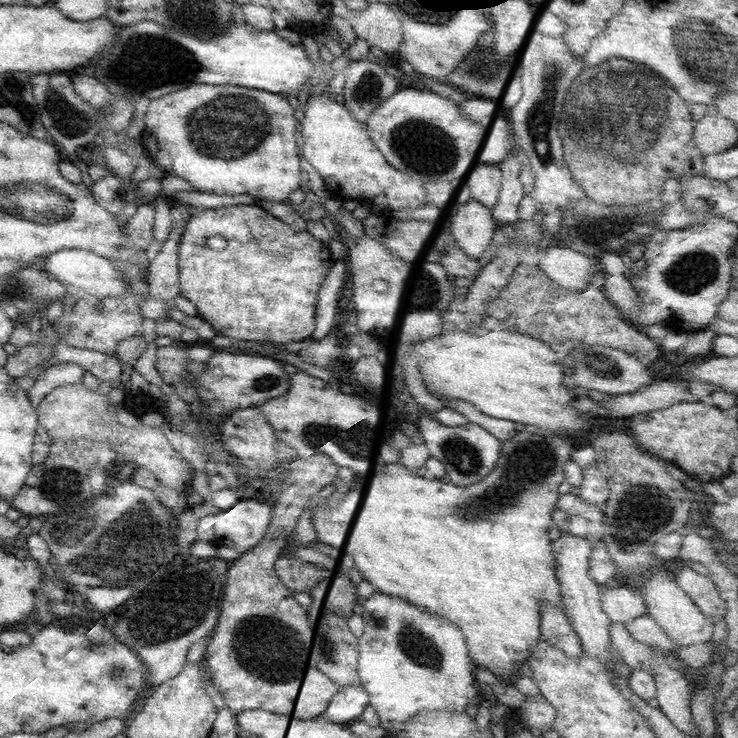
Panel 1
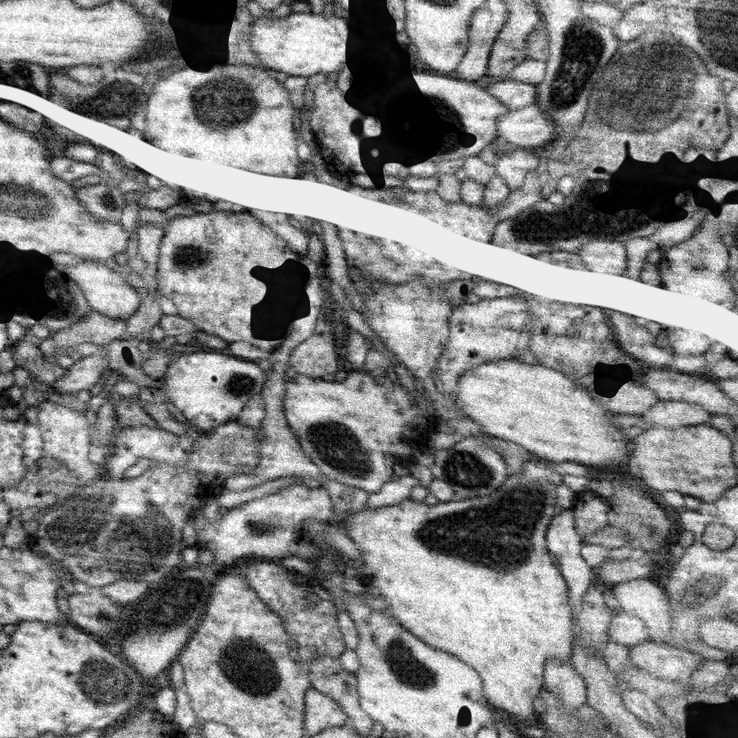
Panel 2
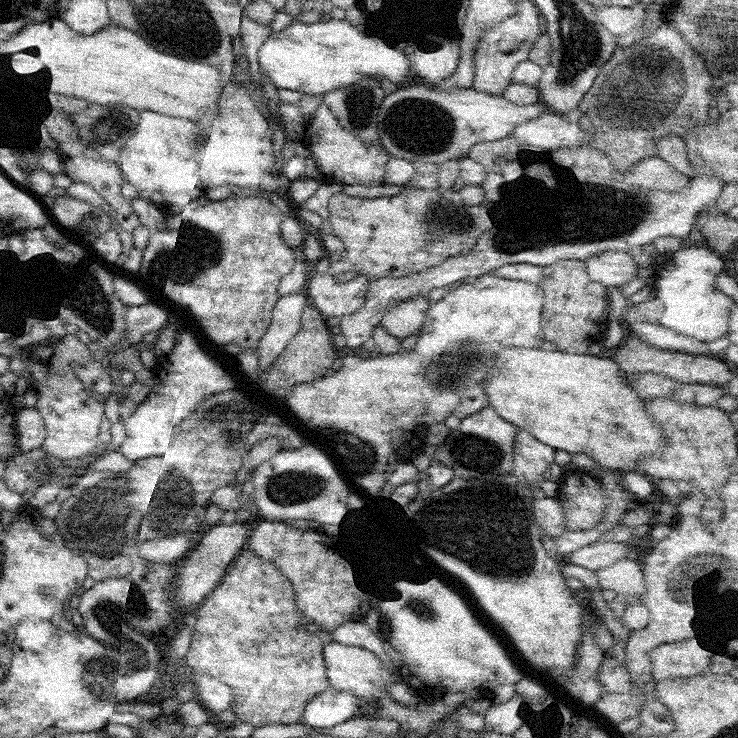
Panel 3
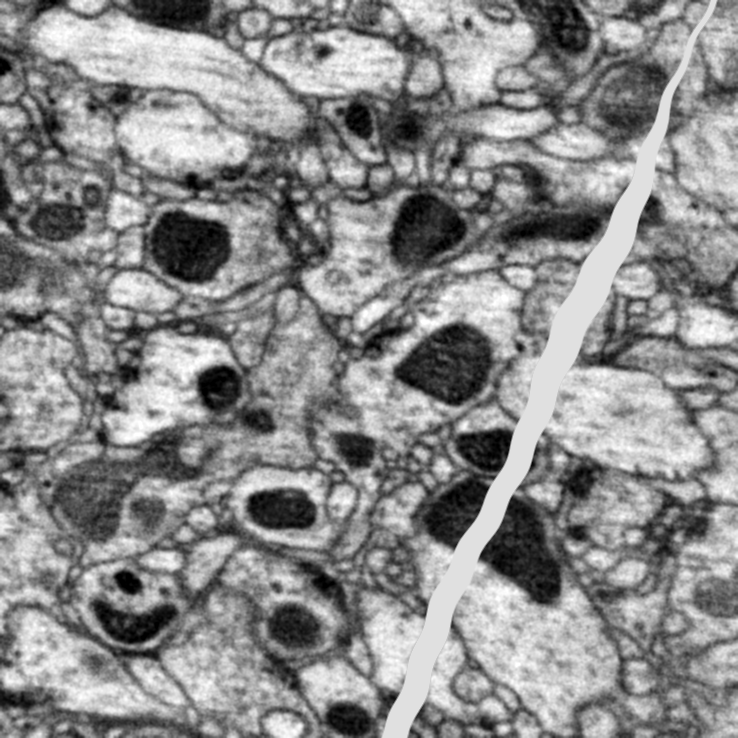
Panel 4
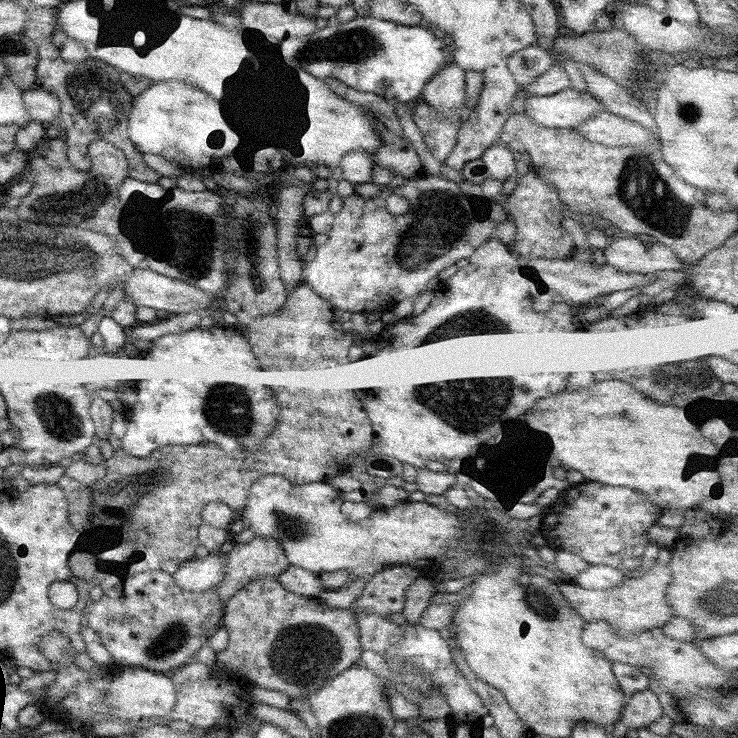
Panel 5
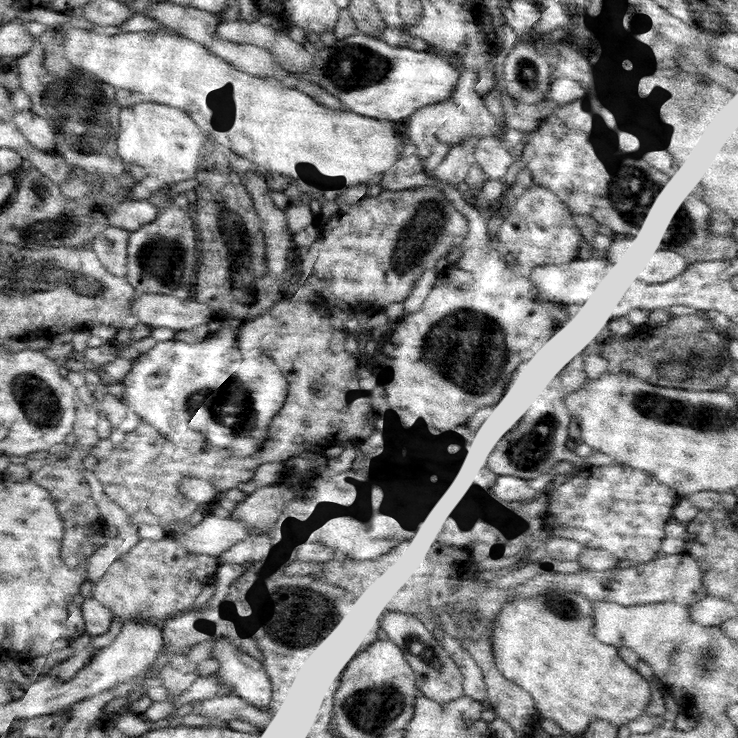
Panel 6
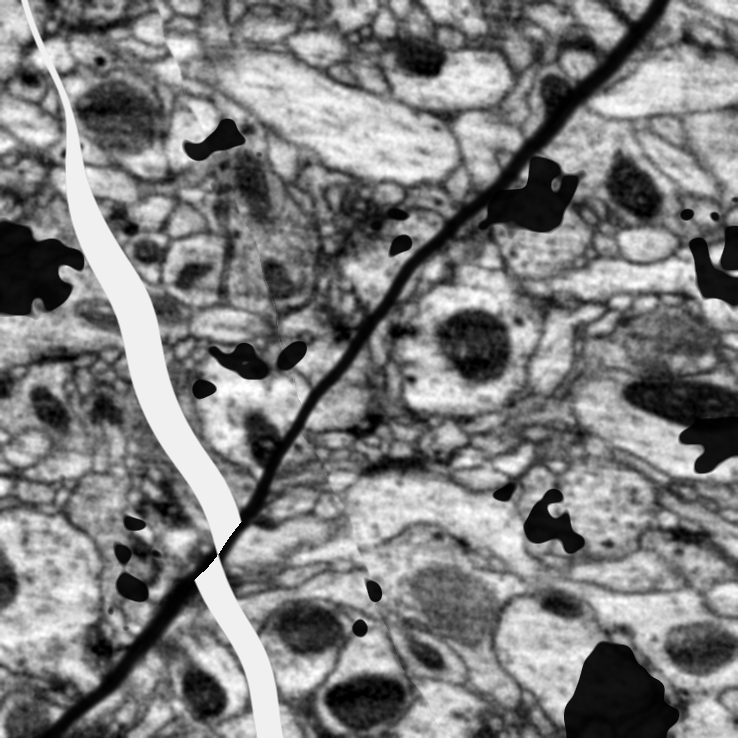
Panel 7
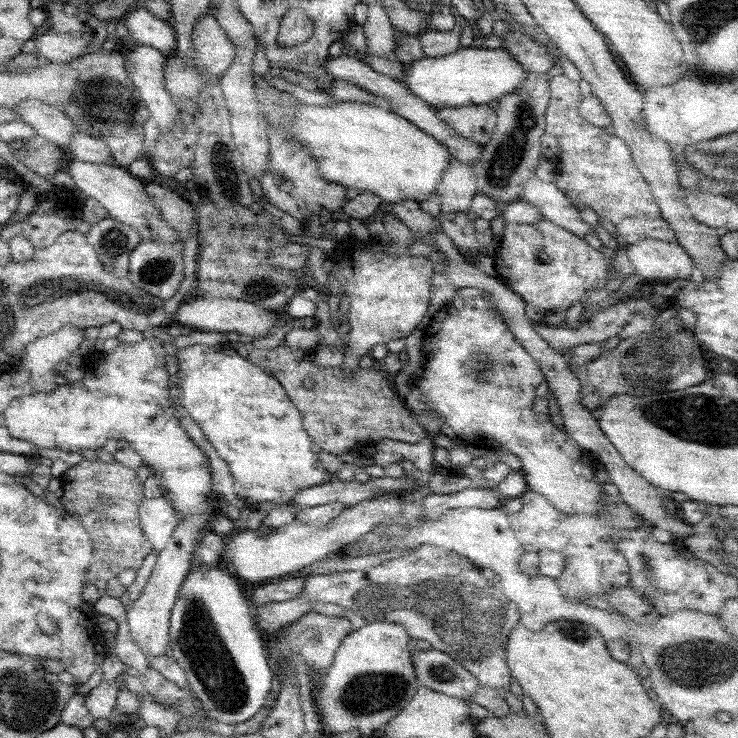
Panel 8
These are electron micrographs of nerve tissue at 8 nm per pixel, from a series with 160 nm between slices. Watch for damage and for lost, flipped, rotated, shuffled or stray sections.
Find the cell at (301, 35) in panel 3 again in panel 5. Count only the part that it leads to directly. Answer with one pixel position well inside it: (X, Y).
(374, 56)

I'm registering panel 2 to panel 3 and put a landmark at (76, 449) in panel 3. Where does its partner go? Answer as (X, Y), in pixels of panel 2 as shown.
(66, 458)

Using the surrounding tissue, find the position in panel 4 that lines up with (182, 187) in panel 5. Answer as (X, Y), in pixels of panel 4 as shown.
(174, 198)

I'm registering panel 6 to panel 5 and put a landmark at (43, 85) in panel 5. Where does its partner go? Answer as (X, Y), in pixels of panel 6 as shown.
(24, 105)

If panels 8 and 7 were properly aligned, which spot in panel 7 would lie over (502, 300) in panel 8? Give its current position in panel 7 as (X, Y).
(498, 278)

